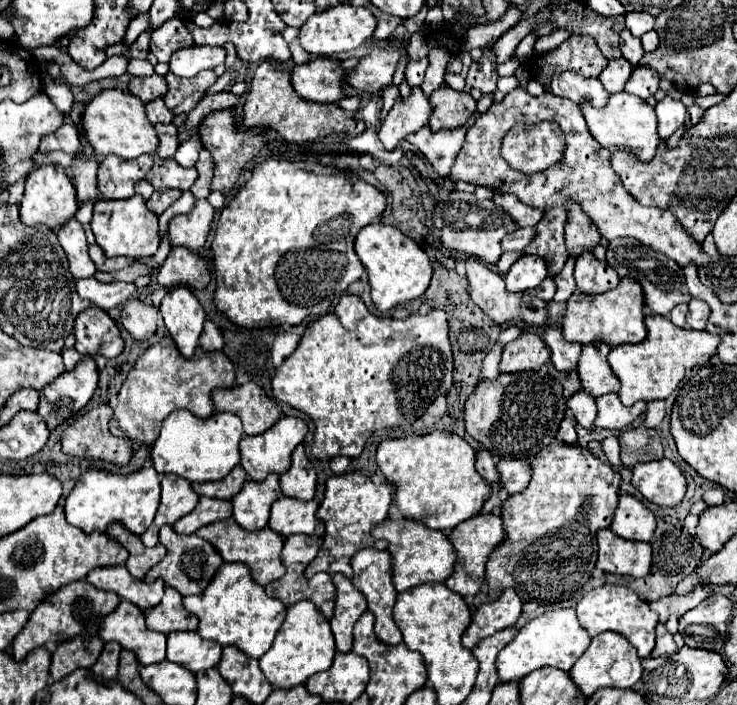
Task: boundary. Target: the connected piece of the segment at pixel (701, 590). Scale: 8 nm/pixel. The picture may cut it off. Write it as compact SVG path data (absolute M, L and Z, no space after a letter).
M698 584L692 592L688 592L688 594L670 594L670 596L664 596L664 598L652 602L650 608L658 612L660 622L666 622L666 618L668 618L670 614L684 614L684 612L688 612L690 608L698 606L706 596L708 596L706 586Z

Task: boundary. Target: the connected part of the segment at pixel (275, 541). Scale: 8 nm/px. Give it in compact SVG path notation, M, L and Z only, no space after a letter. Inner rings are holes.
M226 518L222 522L212 522L210 526L202 526L202 530L196 532L198 536L202 536L204 540L208 540L218 554L222 556L224 562L242 562L250 568L250 576L260 584L260 586L268 586L270 582L278 580L284 576L286 568L282 566L280 560L280 550L284 546L284 540L280 534L276 534L270 528L258 530L258 532L246 532L242 530L232 518Z

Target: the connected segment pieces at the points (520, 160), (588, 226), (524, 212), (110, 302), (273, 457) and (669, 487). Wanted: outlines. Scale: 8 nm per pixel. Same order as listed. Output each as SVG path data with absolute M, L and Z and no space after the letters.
M546 120L546 122L536 122L532 126L519 124L513 127L502 140L500 154L508 162L510 168L514 168L522 174L536 174L536 172L544 172L544 170L556 166L558 162L562 162L564 150L566 150L564 132L560 130L560 126L556 122Z
M576 202L566 206L568 222L566 222L566 248L570 256L580 256L584 252L592 252L600 244L600 234L596 226L586 218L582 208Z
M494 194L492 202L500 206L518 228L534 226L542 218L542 210L532 210L530 206L518 202L518 198L512 198L510 194Z
M84 278L76 282L76 292L80 298L90 300L96 308L100 310L112 310L122 306L134 292L134 284L124 284L124 282L110 282L102 284L96 278Z
M282 416L270 430L258 434L258 436L244 436L240 442L240 454L242 454L242 468L254 482L264 482L268 474L284 474L290 468L290 454L292 450L304 440L308 432L308 426L300 418Z
M668 460L642 462L632 468L634 488L656 506L676 506L686 492L686 480L680 468Z

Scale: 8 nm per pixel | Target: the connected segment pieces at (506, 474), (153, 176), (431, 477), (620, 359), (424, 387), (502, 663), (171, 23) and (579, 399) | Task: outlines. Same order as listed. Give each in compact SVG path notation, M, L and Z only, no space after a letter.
M498 462L498 474L500 474L500 484L506 488L506 492L518 494L528 486L530 482L530 466L528 462Z
M154 156L154 166L150 174L146 174L146 180L154 186L154 190L162 192L168 188L178 188L178 190L190 190L192 184L196 182L198 172L196 168L182 168L174 158L158 158Z
M430 432L410 438L388 438L376 450L376 464L394 484L394 504L404 518L424 522L432 530L452 530L482 510L490 484L474 470L474 448L452 432Z
M646 316L644 320L648 328L648 336L640 344L622 344L610 350L608 364L612 366L614 374L618 376L622 388L618 392L622 404L632 406L634 402L652 402L652 400L666 400L679 383L686 376L688 370L694 366L708 364L710 356L716 352L720 338L708 332L678 328L666 316Z
M344 294L332 314L318 318L306 328L298 348L276 370L276 376L272 380L272 394L276 400L304 412L314 422L316 432L312 456L322 460L334 456L360 456L372 432L414 424L424 416L428 404L436 398L436 394L448 392L450 386L452 352L444 310L434 310L424 316L412 314L404 320L378 318L366 310L360 298Z
M574 608L544 612L542 616L530 620L526 626L522 626L518 630L516 638L498 654L496 668L498 668L500 682L520 680L526 674L542 668L542 666L556 666L560 670L570 670L588 646L590 646L590 634L580 626Z
M170 18L166 20L160 28L156 28L152 32L152 40L150 40L150 52L158 58L158 62L168 62L170 54L174 50L192 46L192 34L186 32L186 26L182 22L182 18Z
M578 390L570 400L568 400L568 408L572 410L576 422L584 428L592 428L594 426L594 418L596 418L596 402L594 398L590 398L590 394L586 394L584 390Z

